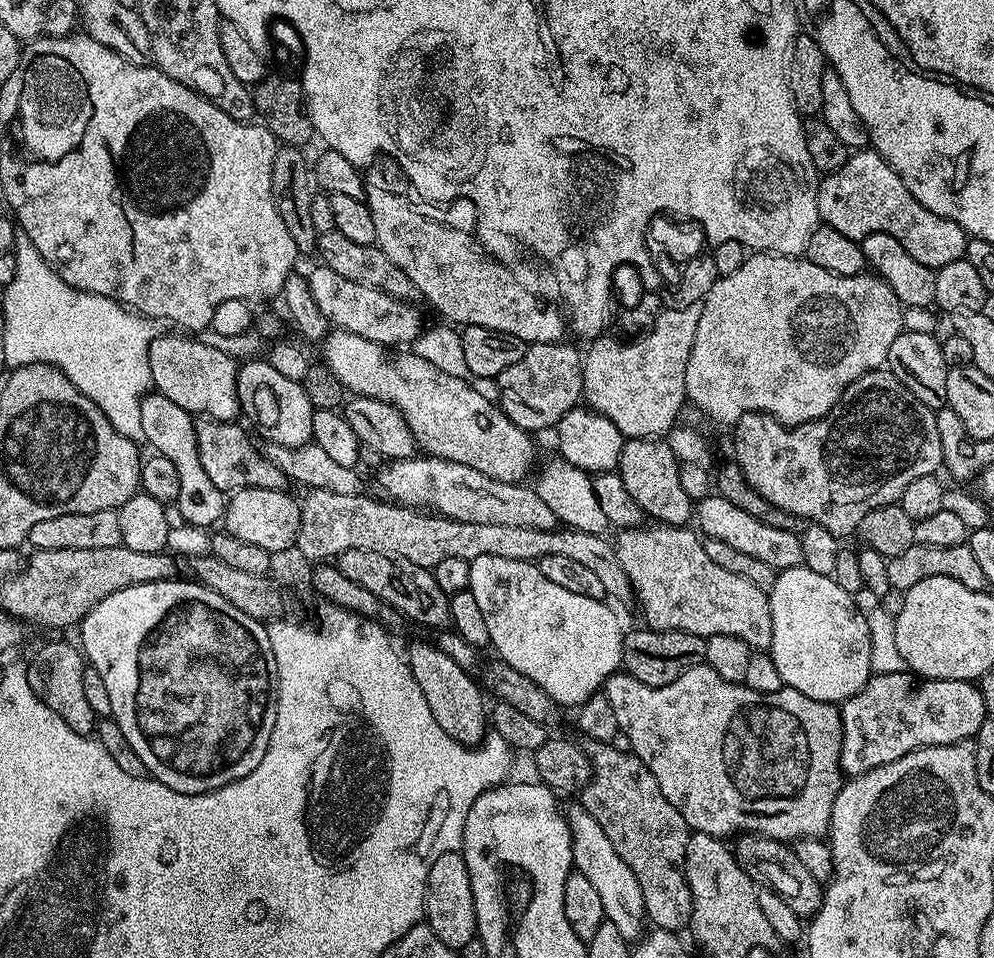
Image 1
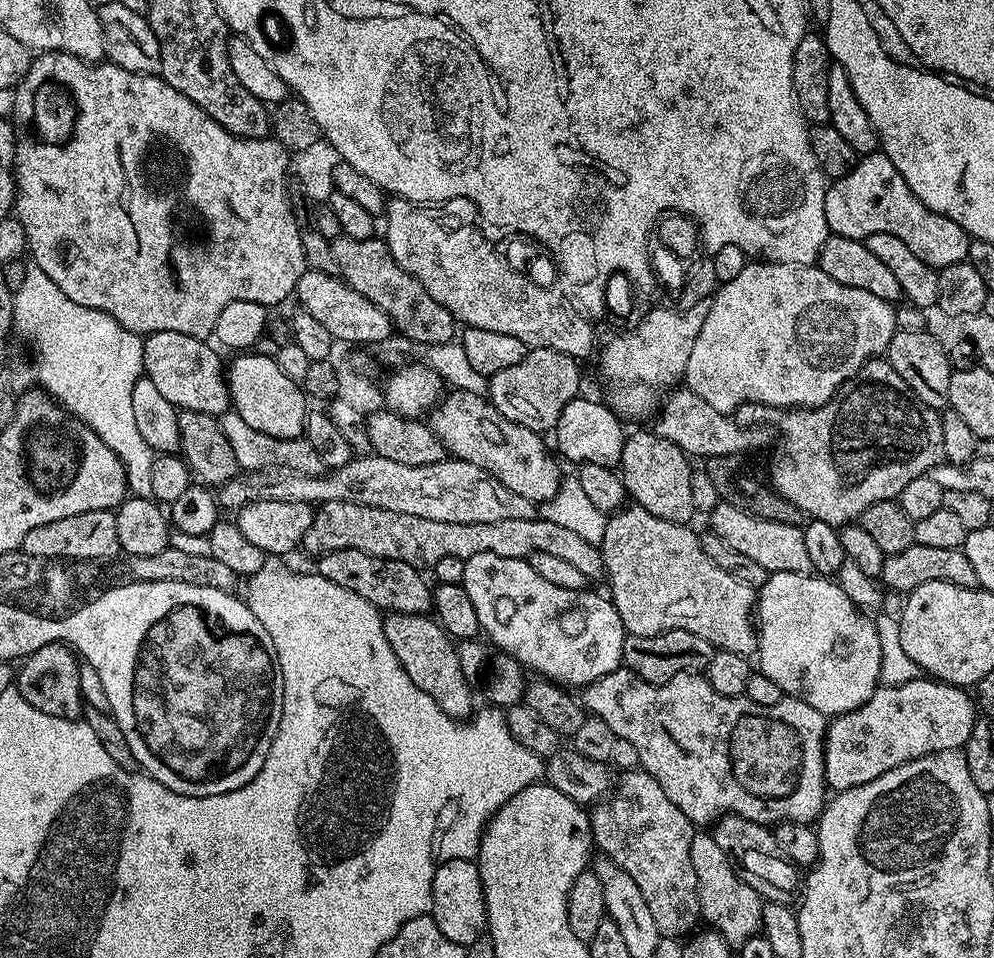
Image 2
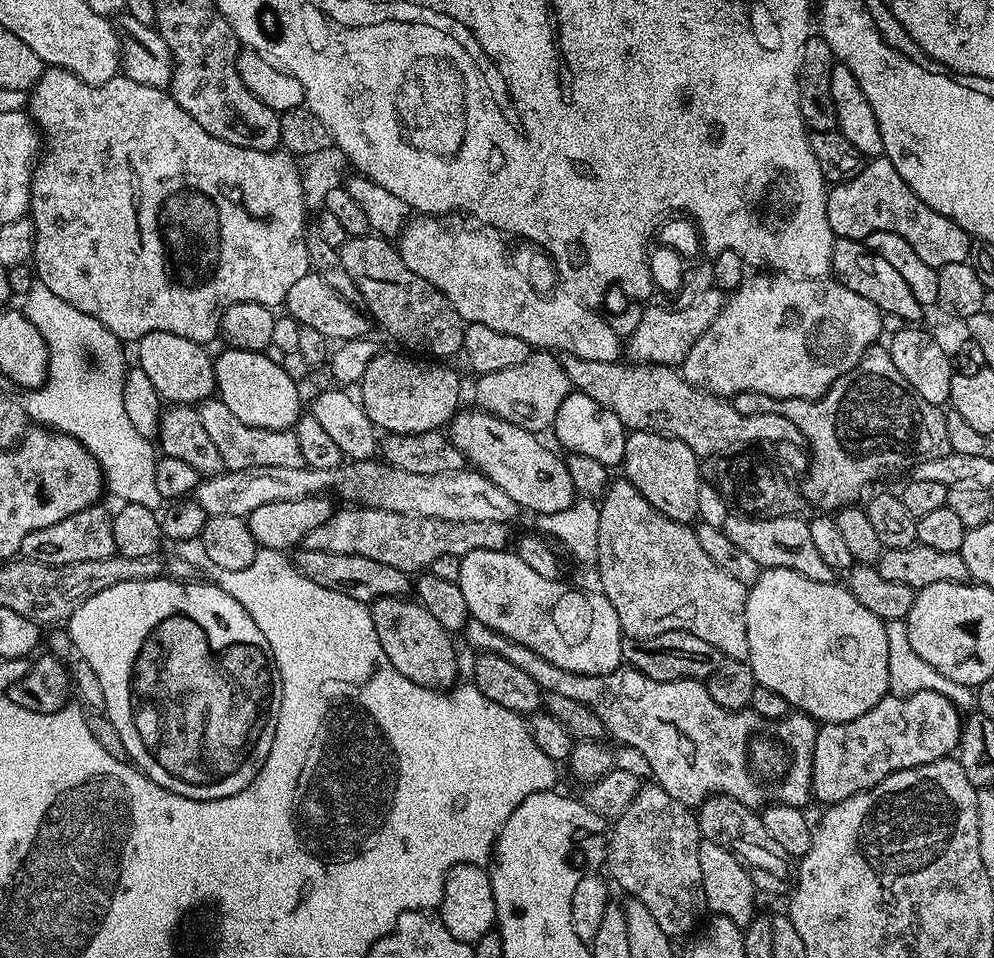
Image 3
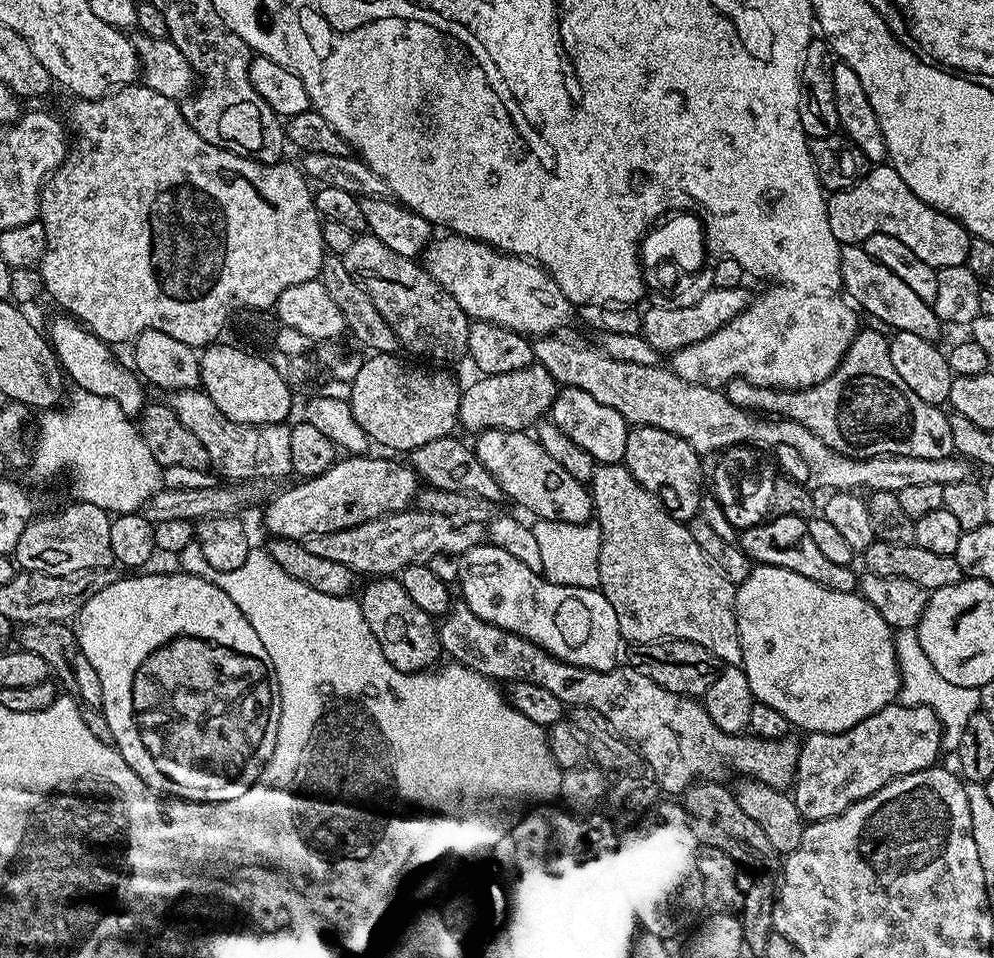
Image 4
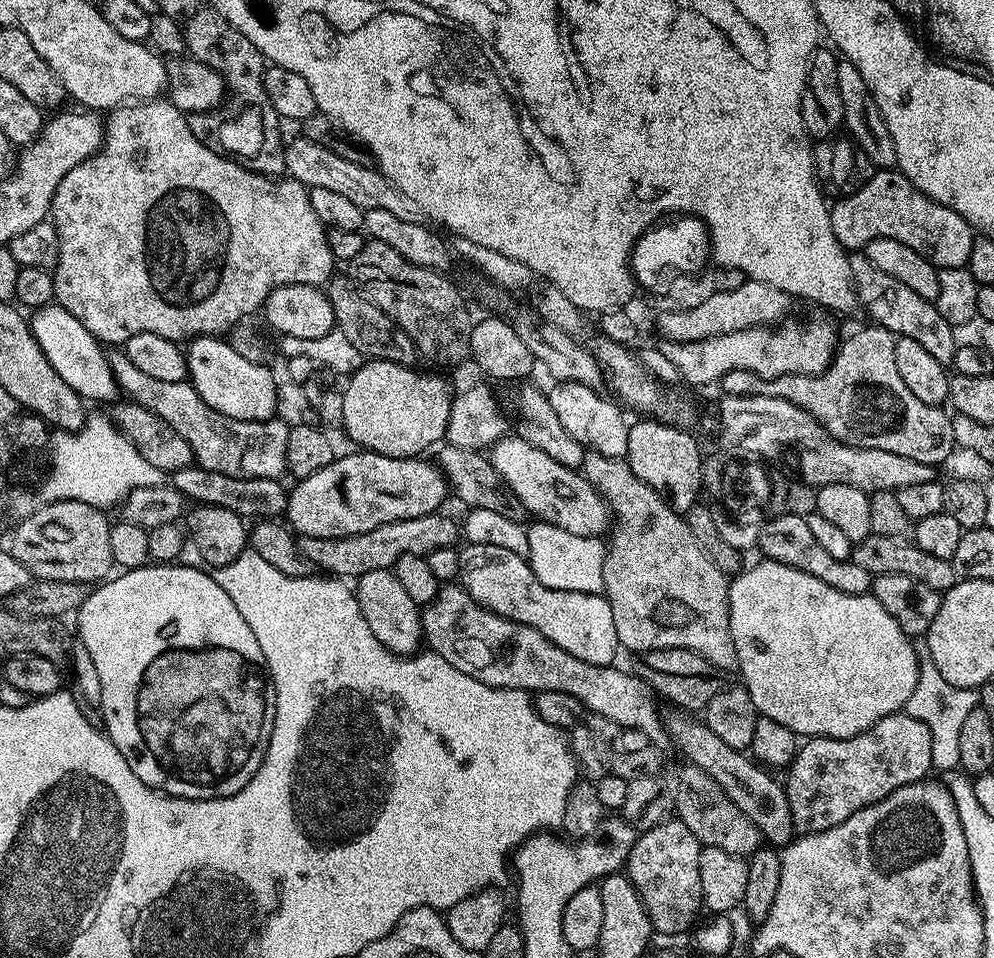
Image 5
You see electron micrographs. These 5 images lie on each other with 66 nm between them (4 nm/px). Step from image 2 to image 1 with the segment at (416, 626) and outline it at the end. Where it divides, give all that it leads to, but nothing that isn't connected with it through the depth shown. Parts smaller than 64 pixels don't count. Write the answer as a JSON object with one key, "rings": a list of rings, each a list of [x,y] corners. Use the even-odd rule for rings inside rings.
{"rings":[[[435,643],[412,644],[406,651],[406,659],[414,674],[414,682],[422,689],[426,698],[426,706],[430,706],[430,714],[434,714],[434,722],[450,734],[458,743],[465,746],[476,746],[486,735],[486,704],[481,685],[471,680],[469,669],[458,666],[450,654],[442,654]],[[481,692],[481,693],[480,693]]]}

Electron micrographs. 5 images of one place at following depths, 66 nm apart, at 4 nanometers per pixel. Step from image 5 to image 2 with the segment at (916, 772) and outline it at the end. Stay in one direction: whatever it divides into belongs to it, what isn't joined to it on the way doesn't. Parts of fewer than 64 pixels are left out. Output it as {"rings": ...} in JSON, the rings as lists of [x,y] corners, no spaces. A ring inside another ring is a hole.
{"rings":[[[917,678],[901,684],[877,687],[872,697],[860,708],[844,712],[829,723],[824,738],[824,782],[833,793],[845,792],[854,786],[872,782],[886,770],[894,770],[919,756],[942,750],[963,749],[978,718],[978,704],[967,696],[963,687],[946,684],[935,678]]]}

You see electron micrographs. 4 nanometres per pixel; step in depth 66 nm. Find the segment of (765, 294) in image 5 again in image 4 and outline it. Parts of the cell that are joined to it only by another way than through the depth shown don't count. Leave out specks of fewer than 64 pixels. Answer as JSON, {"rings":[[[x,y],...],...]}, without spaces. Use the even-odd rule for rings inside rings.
{"rings":[[[744,286],[730,290],[712,288],[710,294],[704,295],[699,302],[694,302],[694,306],[644,308],[642,335],[646,338],[646,342],[650,342],[650,346],[654,346],[654,350],[662,354],[671,354],[694,342],[702,342],[702,338],[722,330],[722,326],[729,324],[743,308],[748,307],[750,295],[748,296],[746,289]]]}

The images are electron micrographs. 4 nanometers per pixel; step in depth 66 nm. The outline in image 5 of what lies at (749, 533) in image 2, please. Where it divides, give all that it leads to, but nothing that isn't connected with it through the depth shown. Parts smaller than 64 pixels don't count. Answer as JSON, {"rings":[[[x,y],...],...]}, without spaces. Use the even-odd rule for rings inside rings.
{"rings":[[[786,514],[785,516],[772,516],[769,521],[769,524],[765,528],[761,527],[758,532],[758,552],[761,552],[759,554],[761,557],[802,570],[806,574],[826,582],[826,586],[834,586],[834,590],[842,590],[842,594],[867,596],[871,593],[872,573],[865,570],[863,566],[858,566],[858,562],[854,562],[852,559],[833,558],[814,539],[814,534],[805,517]]]}

